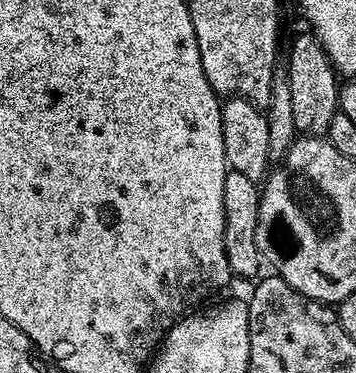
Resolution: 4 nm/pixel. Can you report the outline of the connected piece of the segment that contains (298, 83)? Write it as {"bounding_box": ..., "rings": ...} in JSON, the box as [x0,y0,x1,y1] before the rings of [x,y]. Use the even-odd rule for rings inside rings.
{"bounding_box":[288,33,340,136],"rings":[[[305,33],[290,46],[288,84],[292,88],[292,116],[296,116],[296,130],[299,135],[325,136],[328,124],[332,124],[332,116],[339,113],[340,78],[317,38],[313,33]]]}

